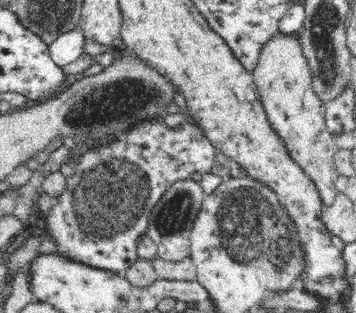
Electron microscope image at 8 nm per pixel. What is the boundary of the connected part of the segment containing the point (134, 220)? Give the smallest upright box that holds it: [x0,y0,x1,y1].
[45,119,218,274]

